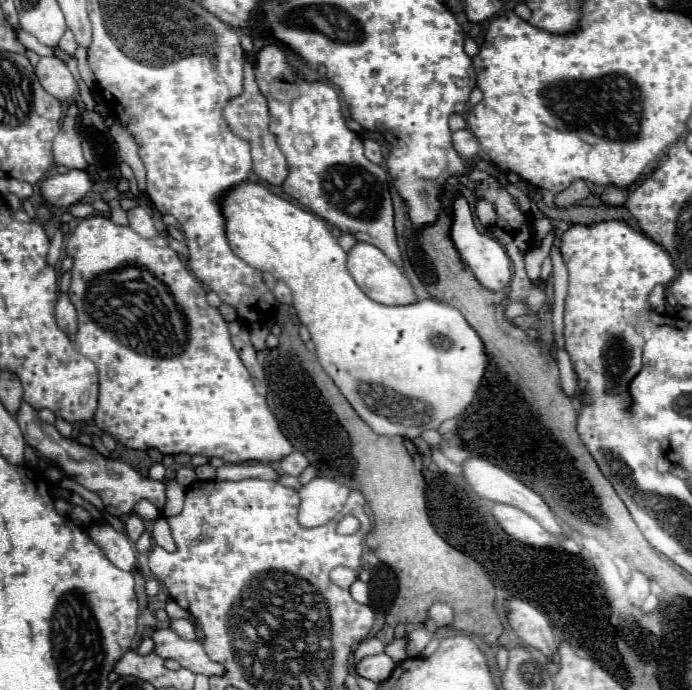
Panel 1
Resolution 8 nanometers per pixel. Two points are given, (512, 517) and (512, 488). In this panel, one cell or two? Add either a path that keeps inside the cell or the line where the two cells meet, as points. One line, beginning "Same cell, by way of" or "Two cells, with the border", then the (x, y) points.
Two cells, with the border (504, 504), (520, 508), (520, 510), (532, 516), (534, 520), (537, 520), (546, 532), (552, 534)

